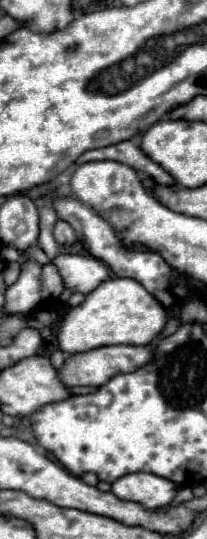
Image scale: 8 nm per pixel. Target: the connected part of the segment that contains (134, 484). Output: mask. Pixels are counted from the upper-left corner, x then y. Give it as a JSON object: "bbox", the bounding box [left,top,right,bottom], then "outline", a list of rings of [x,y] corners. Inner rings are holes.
{"bbox":[111,473,179,509],"outline":[[[129,473],[113,483],[111,493],[123,501],[141,503],[147,509],[169,505],[179,491],[179,485],[153,475],[153,473]]]}

